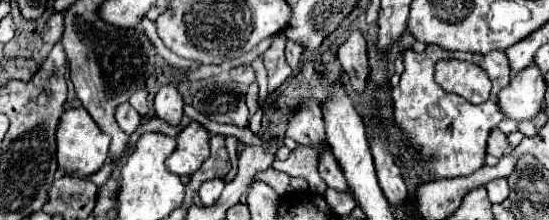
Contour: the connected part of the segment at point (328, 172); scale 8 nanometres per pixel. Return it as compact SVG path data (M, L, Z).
M325 151L325 153L321 155L321 159L319 159L319 173L321 173L323 181L327 183L327 187L337 189L337 191L341 191L341 193L345 191L345 187L347 187L345 177L343 177L341 167L339 167L339 163L337 163L337 159L333 157L331 151Z

